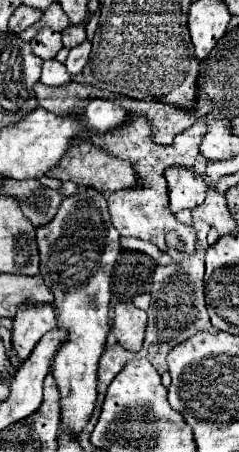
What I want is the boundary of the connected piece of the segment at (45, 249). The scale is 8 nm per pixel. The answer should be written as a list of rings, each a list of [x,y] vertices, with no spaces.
[[[80,187],[76,195],[66,197],[64,203],[60,205],[60,211],[56,213],[56,219],[36,229],[36,241],[40,251],[40,275],[56,297],[58,327],[64,327],[68,331],[68,339],[60,347],[52,367],[52,375],[60,391],[60,433],[64,431],[68,435],[80,435],[94,411],[98,359],[106,347],[106,337],[108,337],[108,303],[112,297],[110,277],[112,277],[116,257],[120,253],[118,239],[120,239],[120,233],[112,227],[106,197],[100,191],[90,191],[88,187]]]

